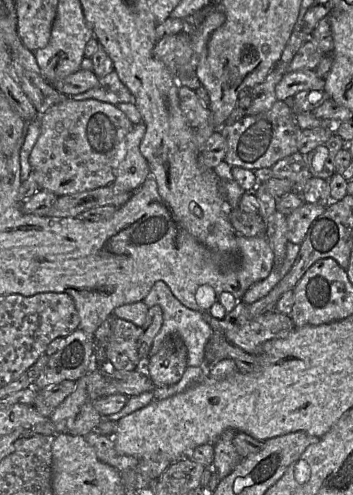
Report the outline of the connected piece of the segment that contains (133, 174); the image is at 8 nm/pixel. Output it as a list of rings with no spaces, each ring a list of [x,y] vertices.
[[[141,122],[134,125],[125,138],[121,155],[115,167],[115,189],[124,192],[136,192],[150,175],[147,160],[140,152],[140,143],[145,135],[146,125]]]

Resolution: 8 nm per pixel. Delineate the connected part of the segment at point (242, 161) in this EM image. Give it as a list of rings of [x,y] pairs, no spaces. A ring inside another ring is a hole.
[[[277,100],[269,110],[245,116],[220,129],[228,145],[224,161],[231,167],[242,167],[252,171],[272,168],[277,161],[298,152],[301,130],[294,109],[287,102]]]

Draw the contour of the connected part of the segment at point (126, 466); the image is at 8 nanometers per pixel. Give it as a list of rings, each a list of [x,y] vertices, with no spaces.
[[[90,432],[84,436],[86,441],[96,452],[98,459],[119,472],[135,469],[139,459],[133,456],[122,455],[117,452],[113,437],[108,437],[96,432]]]

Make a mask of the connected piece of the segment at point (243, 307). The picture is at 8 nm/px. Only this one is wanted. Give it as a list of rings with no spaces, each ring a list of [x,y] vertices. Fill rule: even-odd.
[[[239,302],[223,319],[208,314],[205,319],[214,332],[223,333],[231,344],[251,354],[259,354],[265,342],[284,338],[296,328],[290,315],[271,310],[252,316],[248,305]]]

